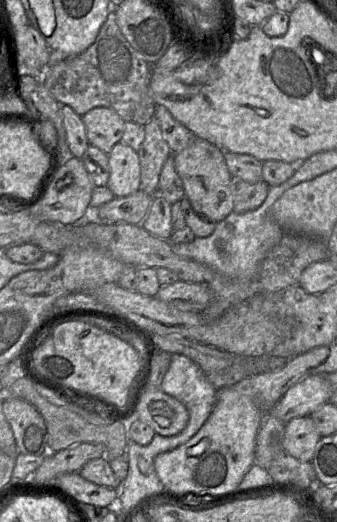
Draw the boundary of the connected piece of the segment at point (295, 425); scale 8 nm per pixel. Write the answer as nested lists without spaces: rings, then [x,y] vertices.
[[[310,416],[297,417],[285,425],[283,448],[293,458],[311,462],[321,438]]]

